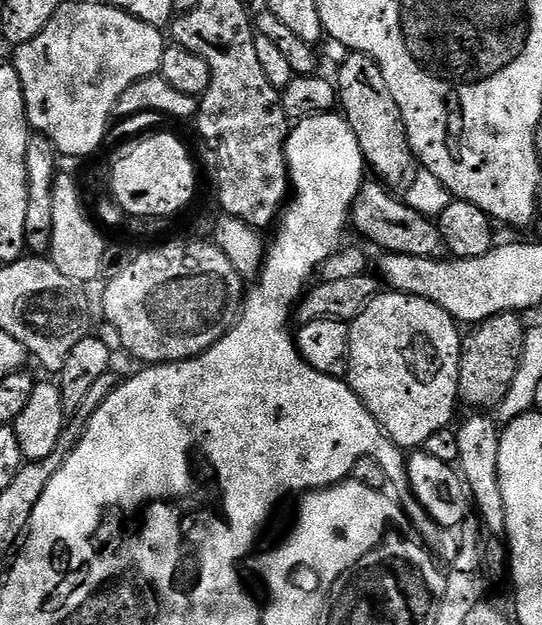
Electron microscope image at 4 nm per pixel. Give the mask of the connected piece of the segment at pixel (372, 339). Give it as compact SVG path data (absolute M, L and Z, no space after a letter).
M391 290L381 291L351 321L346 383L399 448L419 449L432 434L452 424L460 394L459 330L442 306Z

